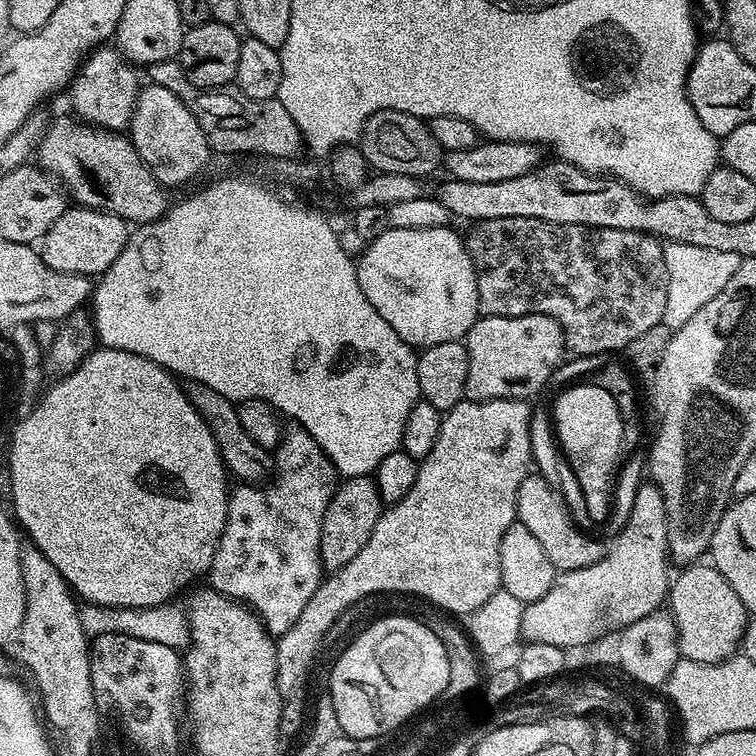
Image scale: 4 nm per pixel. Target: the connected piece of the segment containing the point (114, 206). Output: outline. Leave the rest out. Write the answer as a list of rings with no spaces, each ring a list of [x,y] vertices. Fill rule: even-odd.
[[[79,118],[72,120],[53,119],[48,126],[48,133],[40,139],[38,149],[38,164],[45,172],[56,177],[57,181],[70,193],[77,205],[85,208],[98,208],[101,212],[109,212],[115,216],[139,226],[149,224],[165,216],[170,207],[170,199],[165,185],[152,172],[152,167],[138,154],[131,139],[119,131],[109,131],[107,128],[97,127],[85,123]]]

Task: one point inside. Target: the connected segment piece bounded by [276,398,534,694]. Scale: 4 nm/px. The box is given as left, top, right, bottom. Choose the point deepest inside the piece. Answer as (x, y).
(442, 542)

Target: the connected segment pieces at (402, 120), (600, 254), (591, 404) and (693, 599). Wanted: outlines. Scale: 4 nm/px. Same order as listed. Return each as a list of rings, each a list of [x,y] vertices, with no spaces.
[[[386,110],[372,114],[363,124],[358,147],[373,171],[421,178],[439,169],[444,157],[443,148],[434,138],[431,127],[421,117],[404,111]]]
[[[490,218],[478,220],[466,232],[466,243],[472,264],[476,268],[476,281],[478,282],[478,302],[481,313],[485,316],[529,316],[542,314],[554,318],[564,331],[564,343],[569,353],[576,356],[590,356],[592,354],[609,354],[624,348],[628,343],[646,333],[651,327],[662,324],[667,298],[667,268],[665,245],[657,237],[648,232],[638,230],[618,230],[617,228],[591,228],[585,224],[555,224],[538,218]]]
[[[594,382],[573,383],[565,387],[557,396],[560,397],[557,398],[556,405],[550,408],[550,416],[554,421],[558,447],[570,472],[572,468],[572,476],[578,486],[576,488],[584,499],[587,518],[604,520],[612,508],[612,487],[616,484],[616,467],[622,459],[623,420],[619,416],[618,402],[614,402],[614,398],[610,398],[610,394],[606,394],[606,390],[602,390],[602,386]]]
[[[693,562],[681,567],[679,571],[671,581],[666,604],[676,623],[676,641],[681,657],[693,659],[694,662],[716,664],[737,655],[744,639],[744,631],[748,629],[750,613],[742,598],[734,594],[734,586],[730,586],[730,582],[726,582],[726,578],[722,578],[716,567],[708,562]]]

